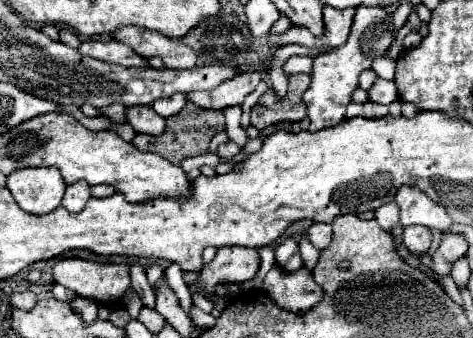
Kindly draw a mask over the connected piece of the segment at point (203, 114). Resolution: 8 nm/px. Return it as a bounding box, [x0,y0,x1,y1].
[132,102,225,166]

